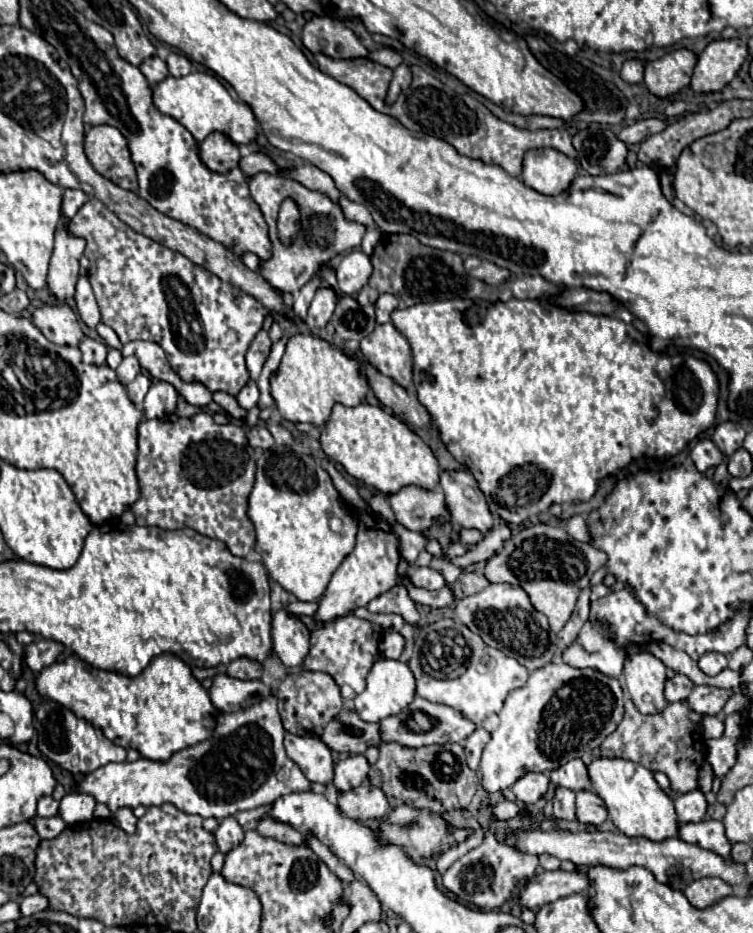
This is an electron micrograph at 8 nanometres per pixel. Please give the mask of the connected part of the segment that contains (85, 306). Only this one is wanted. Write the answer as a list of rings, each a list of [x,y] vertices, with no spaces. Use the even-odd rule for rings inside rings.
[[[80,277],[78,283],[76,283],[76,309],[78,309],[78,315],[80,319],[92,329],[100,323],[100,311],[98,311],[98,303],[94,299],[94,293],[92,293],[92,287],[88,283],[86,277]]]

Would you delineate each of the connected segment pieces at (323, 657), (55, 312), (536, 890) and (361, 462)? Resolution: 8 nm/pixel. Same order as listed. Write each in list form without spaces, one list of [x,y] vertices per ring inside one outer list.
[[[344,615],[332,623],[322,623],[312,631],[310,653],[302,663],[302,669],[328,673],[342,689],[342,697],[352,699],[366,687],[366,675],[376,659],[380,659],[378,643],[382,639],[382,627],[356,615]]]
[[[66,303],[36,307],[32,321],[56,345],[78,345],[84,339],[78,317]]]
[[[544,871],[542,875],[534,875],[520,891],[518,903],[528,909],[536,909],[540,905],[552,903],[560,897],[588,891],[590,883],[582,871]]]
[[[336,403],[320,435],[320,445],[328,459],[340,463],[354,479],[368,487],[376,487],[380,493],[398,491],[404,485],[434,489],[440,479],[440,467],[430,447],[400,419],[368,403],[356,407]]]

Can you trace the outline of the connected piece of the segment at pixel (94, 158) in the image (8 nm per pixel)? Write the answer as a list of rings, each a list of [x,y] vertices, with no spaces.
[[[96,125],[86,133],[86,157],[92,167],[122,189],[136,191],[136,169],[128,145],[116,127]]]

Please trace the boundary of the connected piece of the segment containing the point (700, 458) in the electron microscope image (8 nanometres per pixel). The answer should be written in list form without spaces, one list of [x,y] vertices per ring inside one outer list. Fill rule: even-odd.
[[[700,439],[690,451],[690,459],[700,473],[706,473],[708,469],[718,467],[726,457],[720,453],[720,449],[710,439]]]

